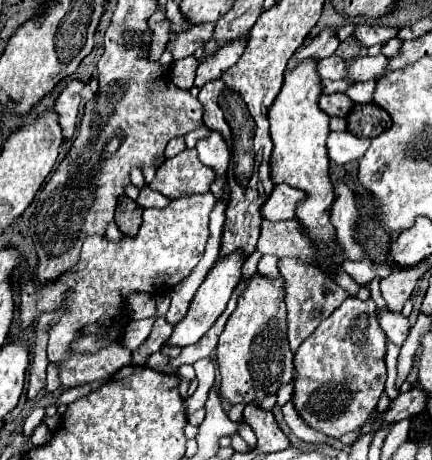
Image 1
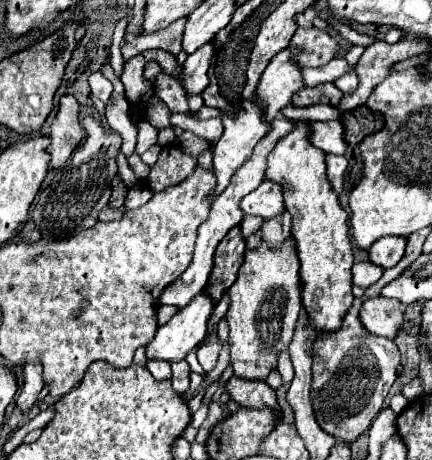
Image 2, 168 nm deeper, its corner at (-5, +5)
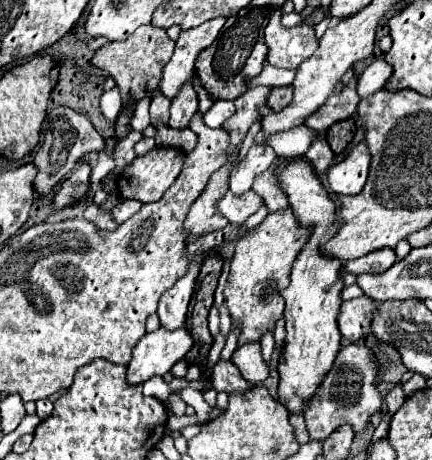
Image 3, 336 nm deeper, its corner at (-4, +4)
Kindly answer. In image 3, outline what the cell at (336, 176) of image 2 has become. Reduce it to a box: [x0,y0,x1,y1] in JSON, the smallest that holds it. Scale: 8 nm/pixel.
[305,139,333,175]

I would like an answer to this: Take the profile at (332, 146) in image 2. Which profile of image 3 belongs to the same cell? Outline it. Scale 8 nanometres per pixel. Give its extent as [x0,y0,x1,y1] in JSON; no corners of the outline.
[253,125,317,157]

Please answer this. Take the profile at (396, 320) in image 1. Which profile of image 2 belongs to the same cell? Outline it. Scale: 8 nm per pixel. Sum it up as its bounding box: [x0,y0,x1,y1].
[362,298,404,340]

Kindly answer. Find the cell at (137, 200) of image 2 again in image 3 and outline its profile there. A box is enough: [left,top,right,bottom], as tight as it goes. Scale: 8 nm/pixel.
[111,199,141,225]

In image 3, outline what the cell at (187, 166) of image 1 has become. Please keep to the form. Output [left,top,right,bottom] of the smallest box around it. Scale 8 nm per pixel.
[117,147,185,203]

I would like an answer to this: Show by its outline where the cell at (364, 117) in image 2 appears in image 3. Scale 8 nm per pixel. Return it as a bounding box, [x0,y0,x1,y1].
[325,119,355,155]

